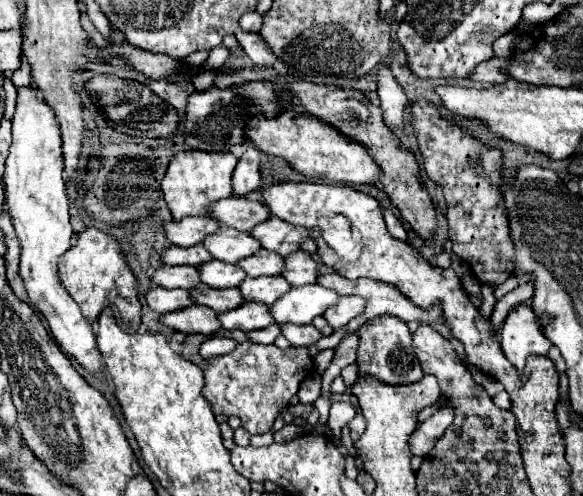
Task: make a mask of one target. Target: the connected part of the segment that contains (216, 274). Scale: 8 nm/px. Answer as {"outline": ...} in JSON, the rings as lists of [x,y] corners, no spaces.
{"outline":[[[210,260],[208,264],[200,264],[200,282],[208,284],[210,288],[232,288],[238,286],[246,272],[236,268],[236,264],[226,264],[220,260]]]}

